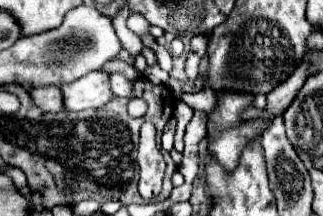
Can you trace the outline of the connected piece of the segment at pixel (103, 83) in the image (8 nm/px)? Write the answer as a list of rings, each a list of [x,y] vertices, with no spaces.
[[[98,69],[90,71],[82,79],[76,79],[68,85],[62,85],[64,107],[66,111],[82,111],[82,109],[98,109],[104,107],[110,99],[114,99],[110,87],[110,73]]]

